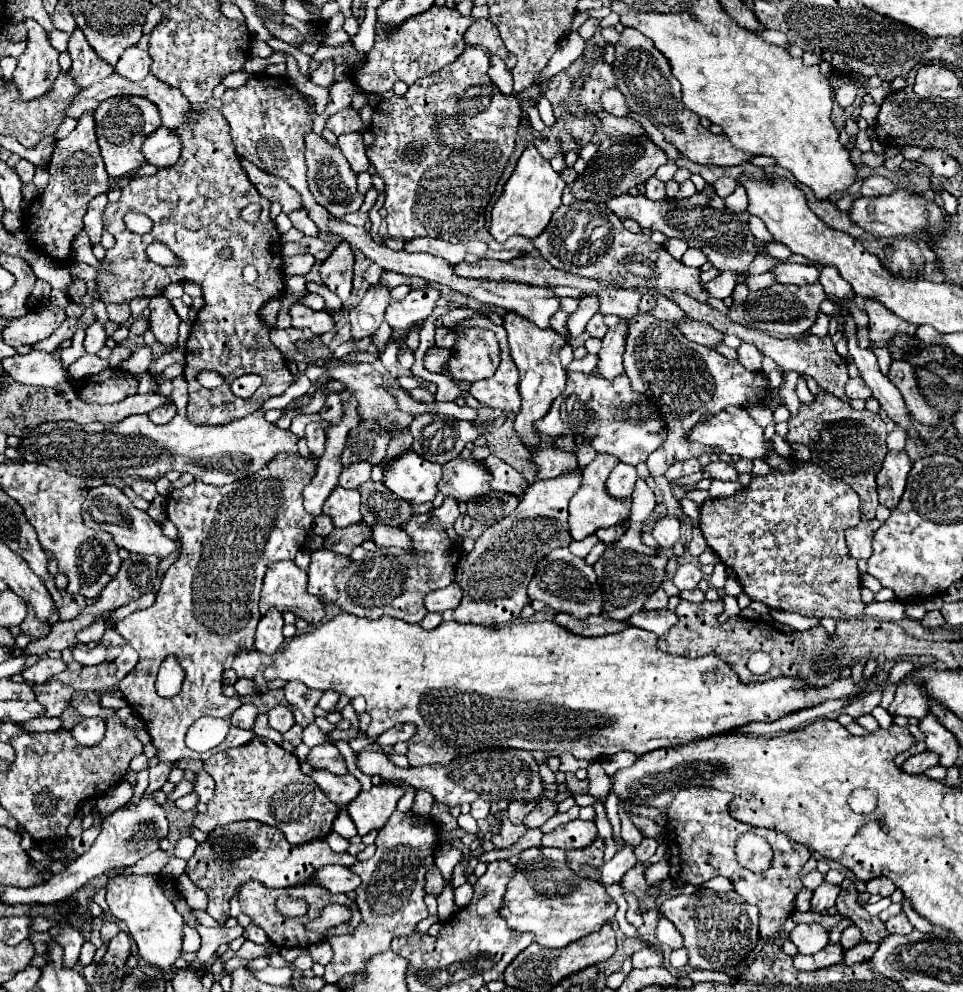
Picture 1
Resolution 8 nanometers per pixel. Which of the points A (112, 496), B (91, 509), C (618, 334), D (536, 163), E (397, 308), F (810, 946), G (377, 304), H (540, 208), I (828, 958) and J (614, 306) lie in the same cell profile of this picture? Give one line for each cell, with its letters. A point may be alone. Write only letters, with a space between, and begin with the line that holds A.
A B
C
D H
E
F
G
I
J

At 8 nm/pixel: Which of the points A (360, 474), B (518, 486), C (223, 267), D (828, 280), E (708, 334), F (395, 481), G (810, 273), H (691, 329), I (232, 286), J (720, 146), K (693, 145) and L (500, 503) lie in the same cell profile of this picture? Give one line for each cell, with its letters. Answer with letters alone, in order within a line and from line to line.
A
B
C I
D
E H
F
G
J K
L

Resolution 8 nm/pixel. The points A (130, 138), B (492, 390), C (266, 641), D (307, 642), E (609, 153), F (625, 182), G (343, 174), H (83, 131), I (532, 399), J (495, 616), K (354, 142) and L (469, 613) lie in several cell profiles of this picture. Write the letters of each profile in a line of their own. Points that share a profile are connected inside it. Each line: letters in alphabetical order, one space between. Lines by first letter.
A
B
C
D
E F
G
H
I
J L
K

